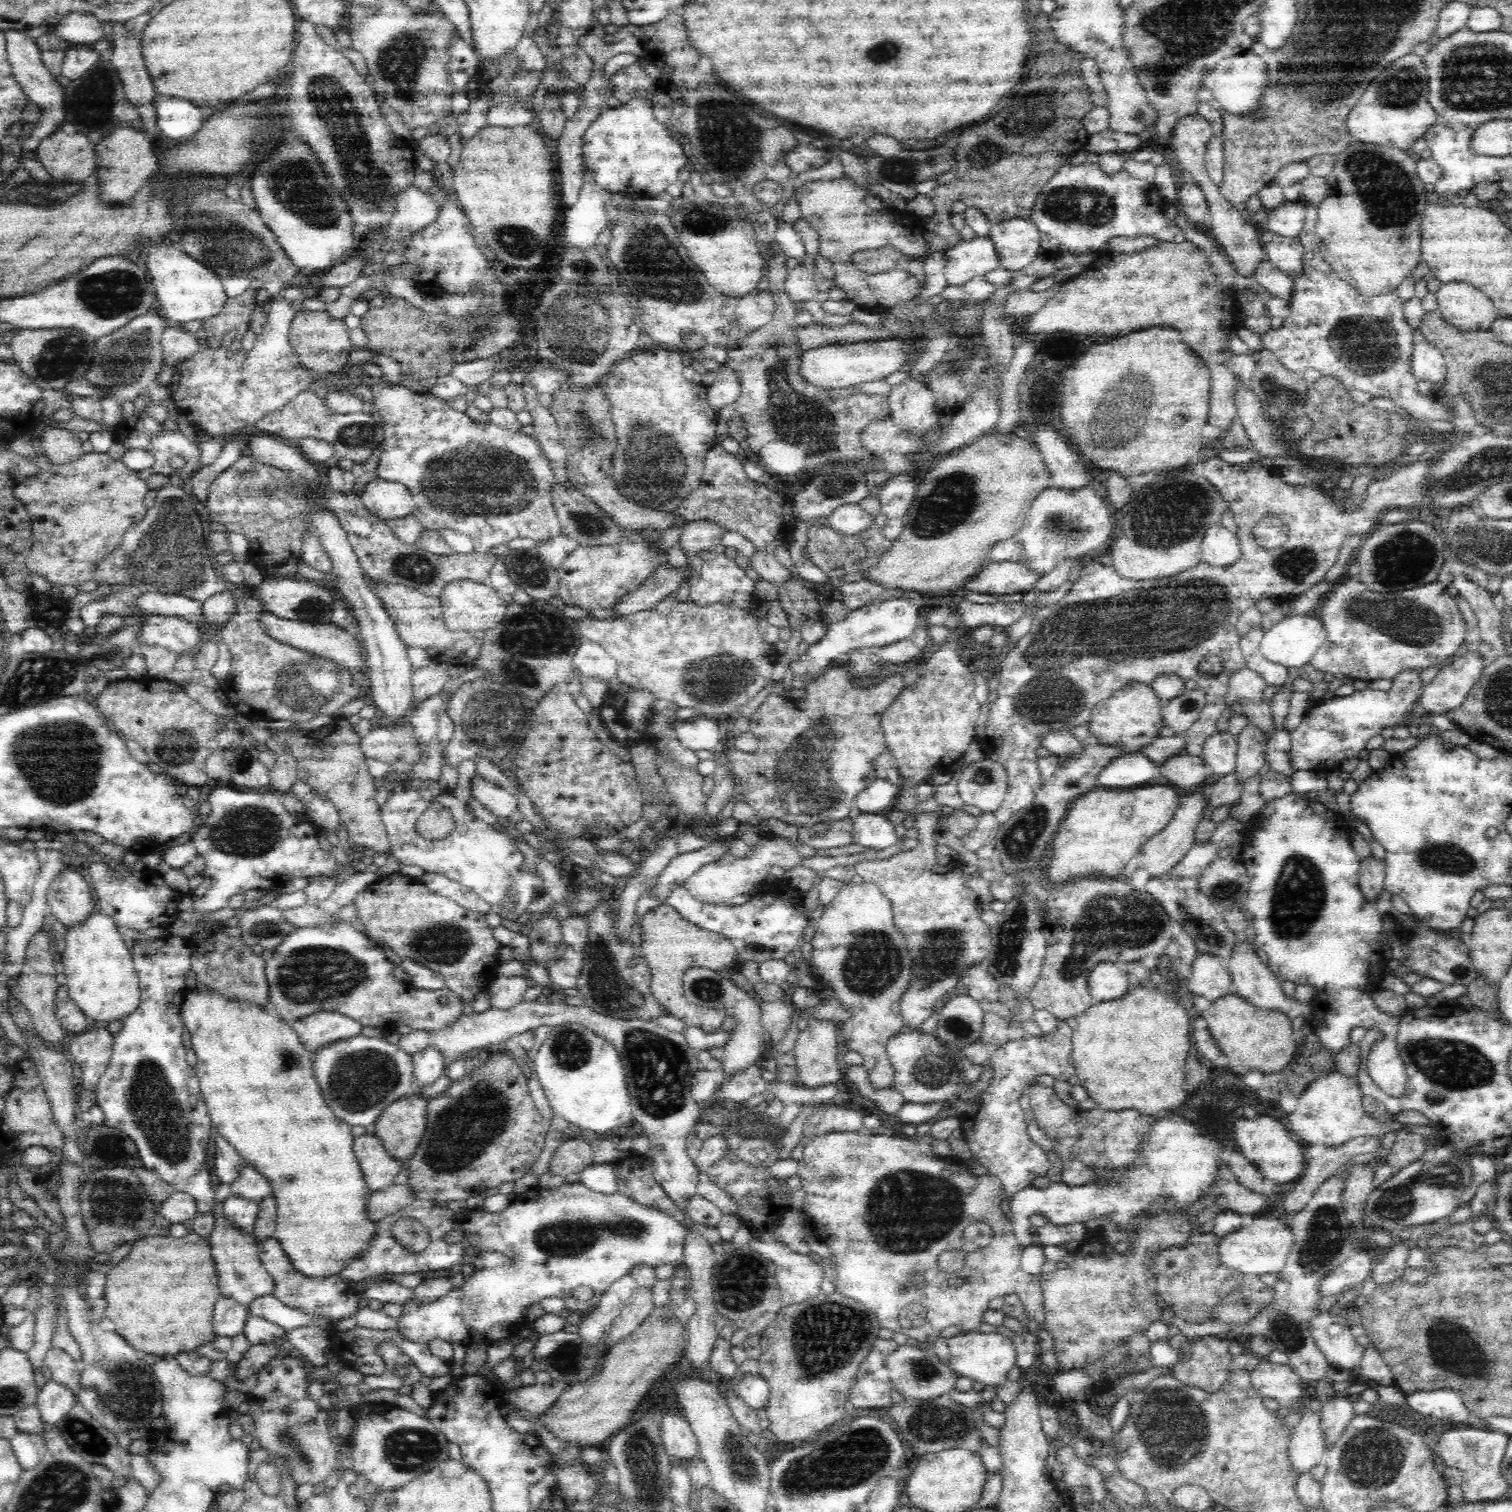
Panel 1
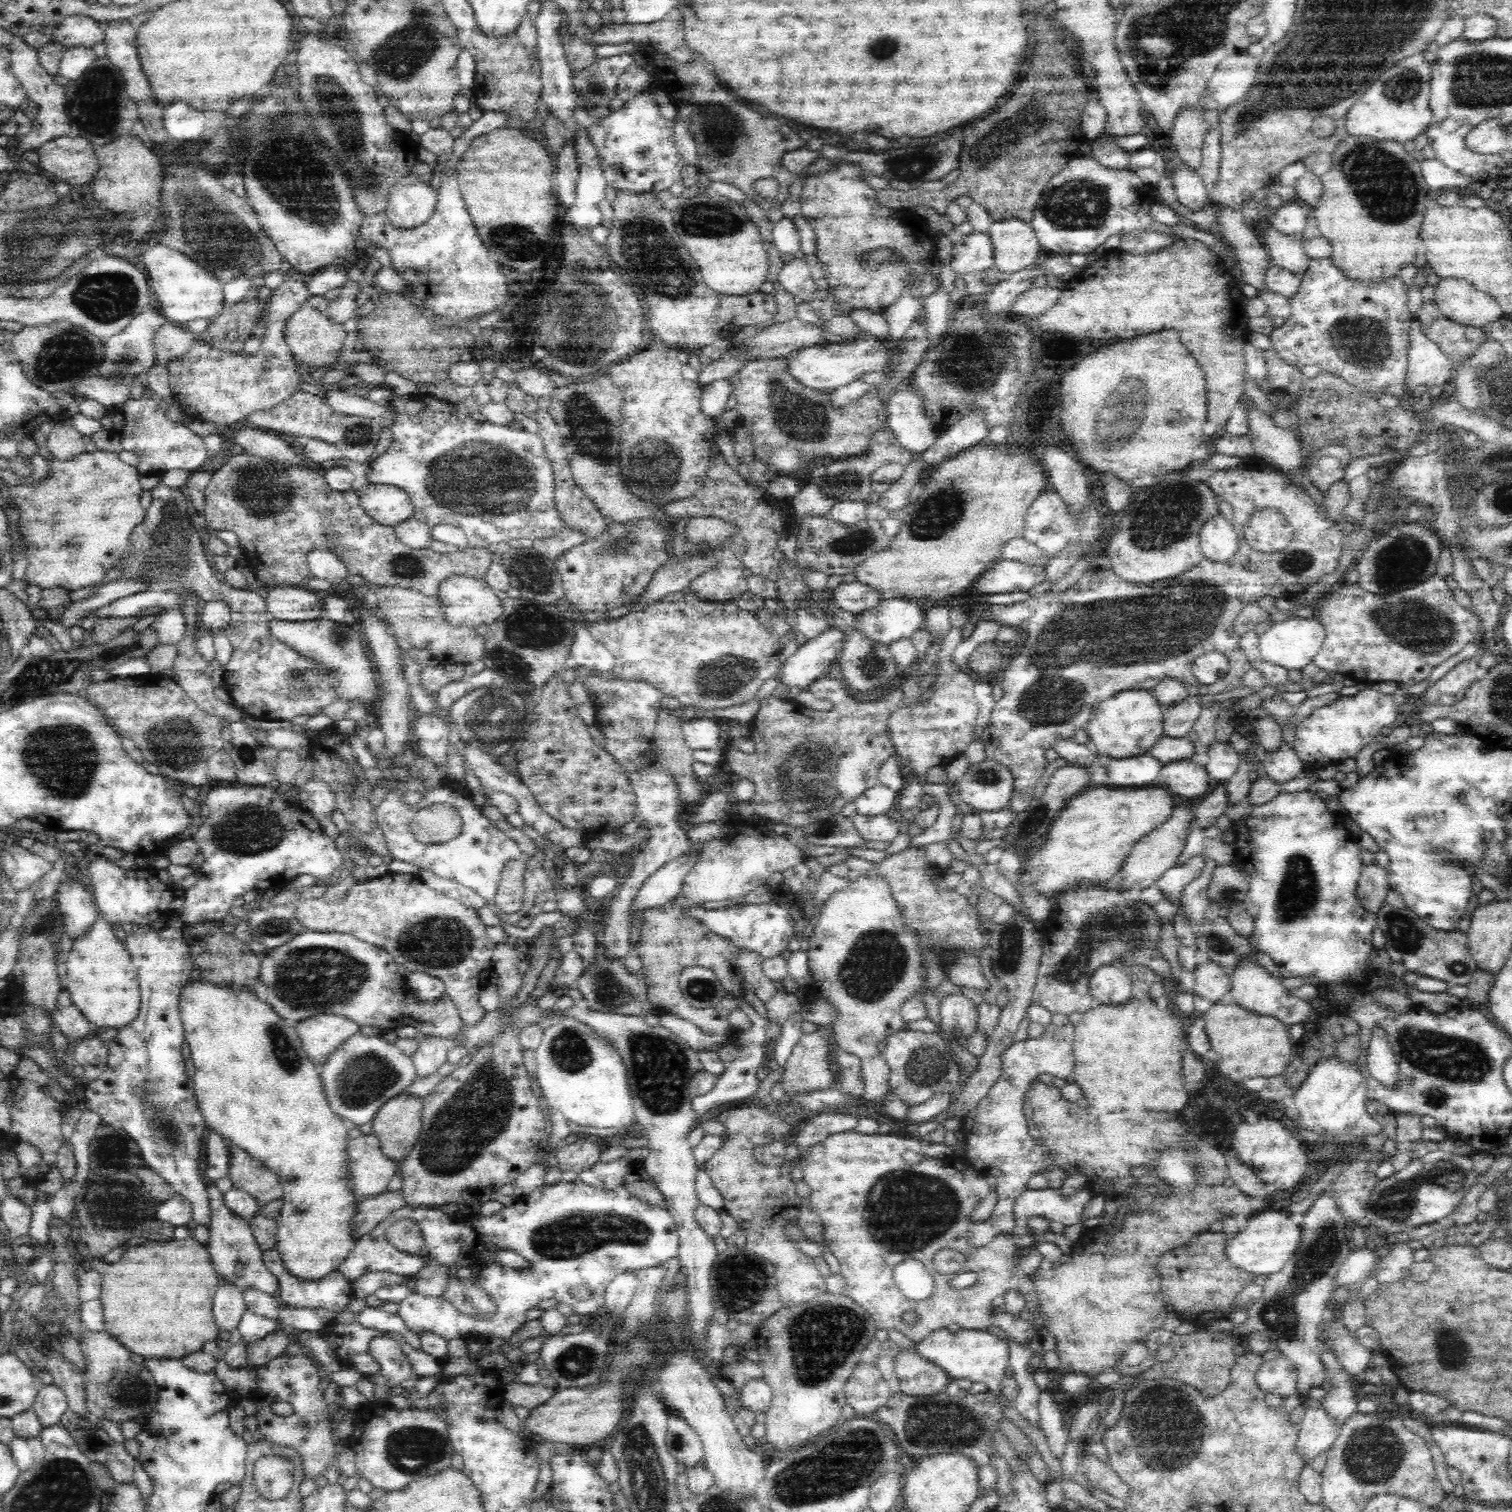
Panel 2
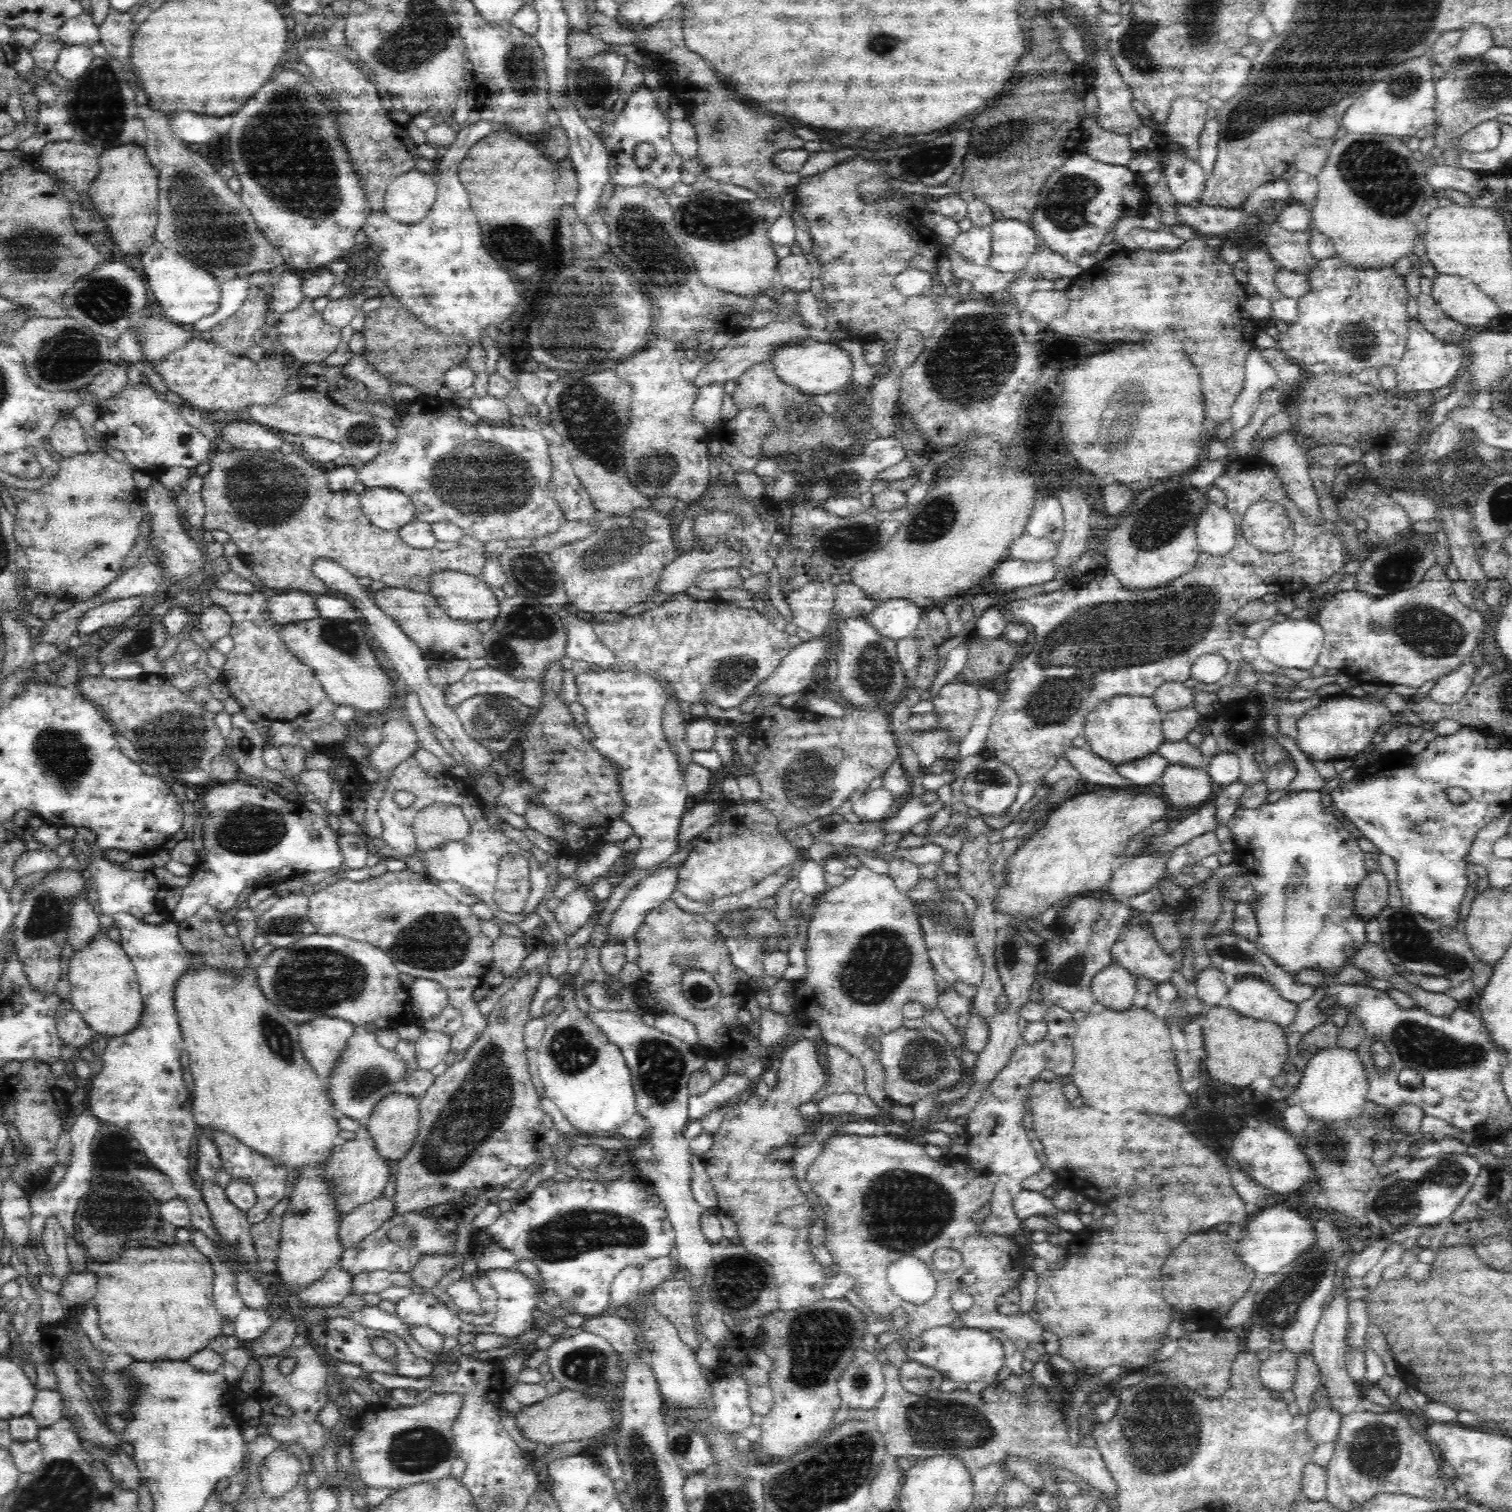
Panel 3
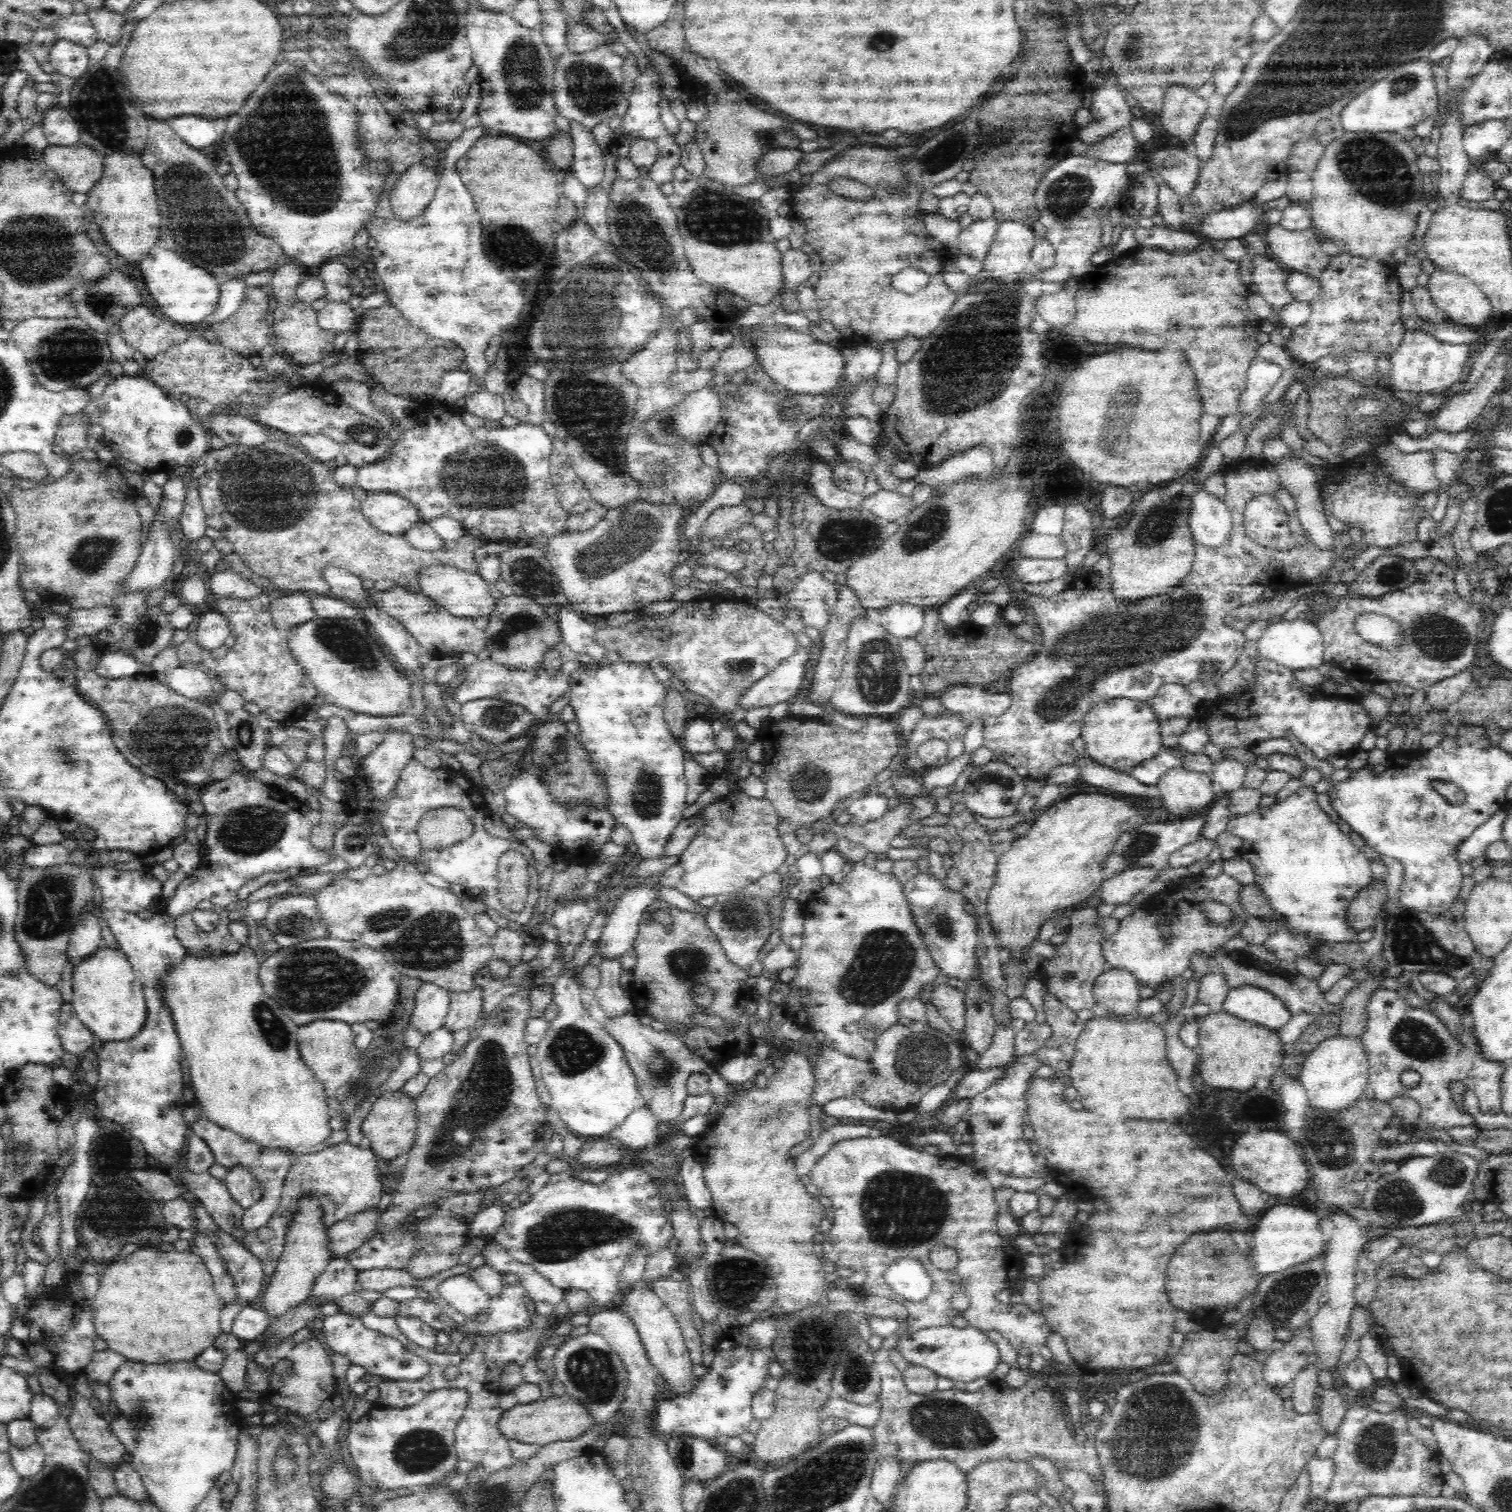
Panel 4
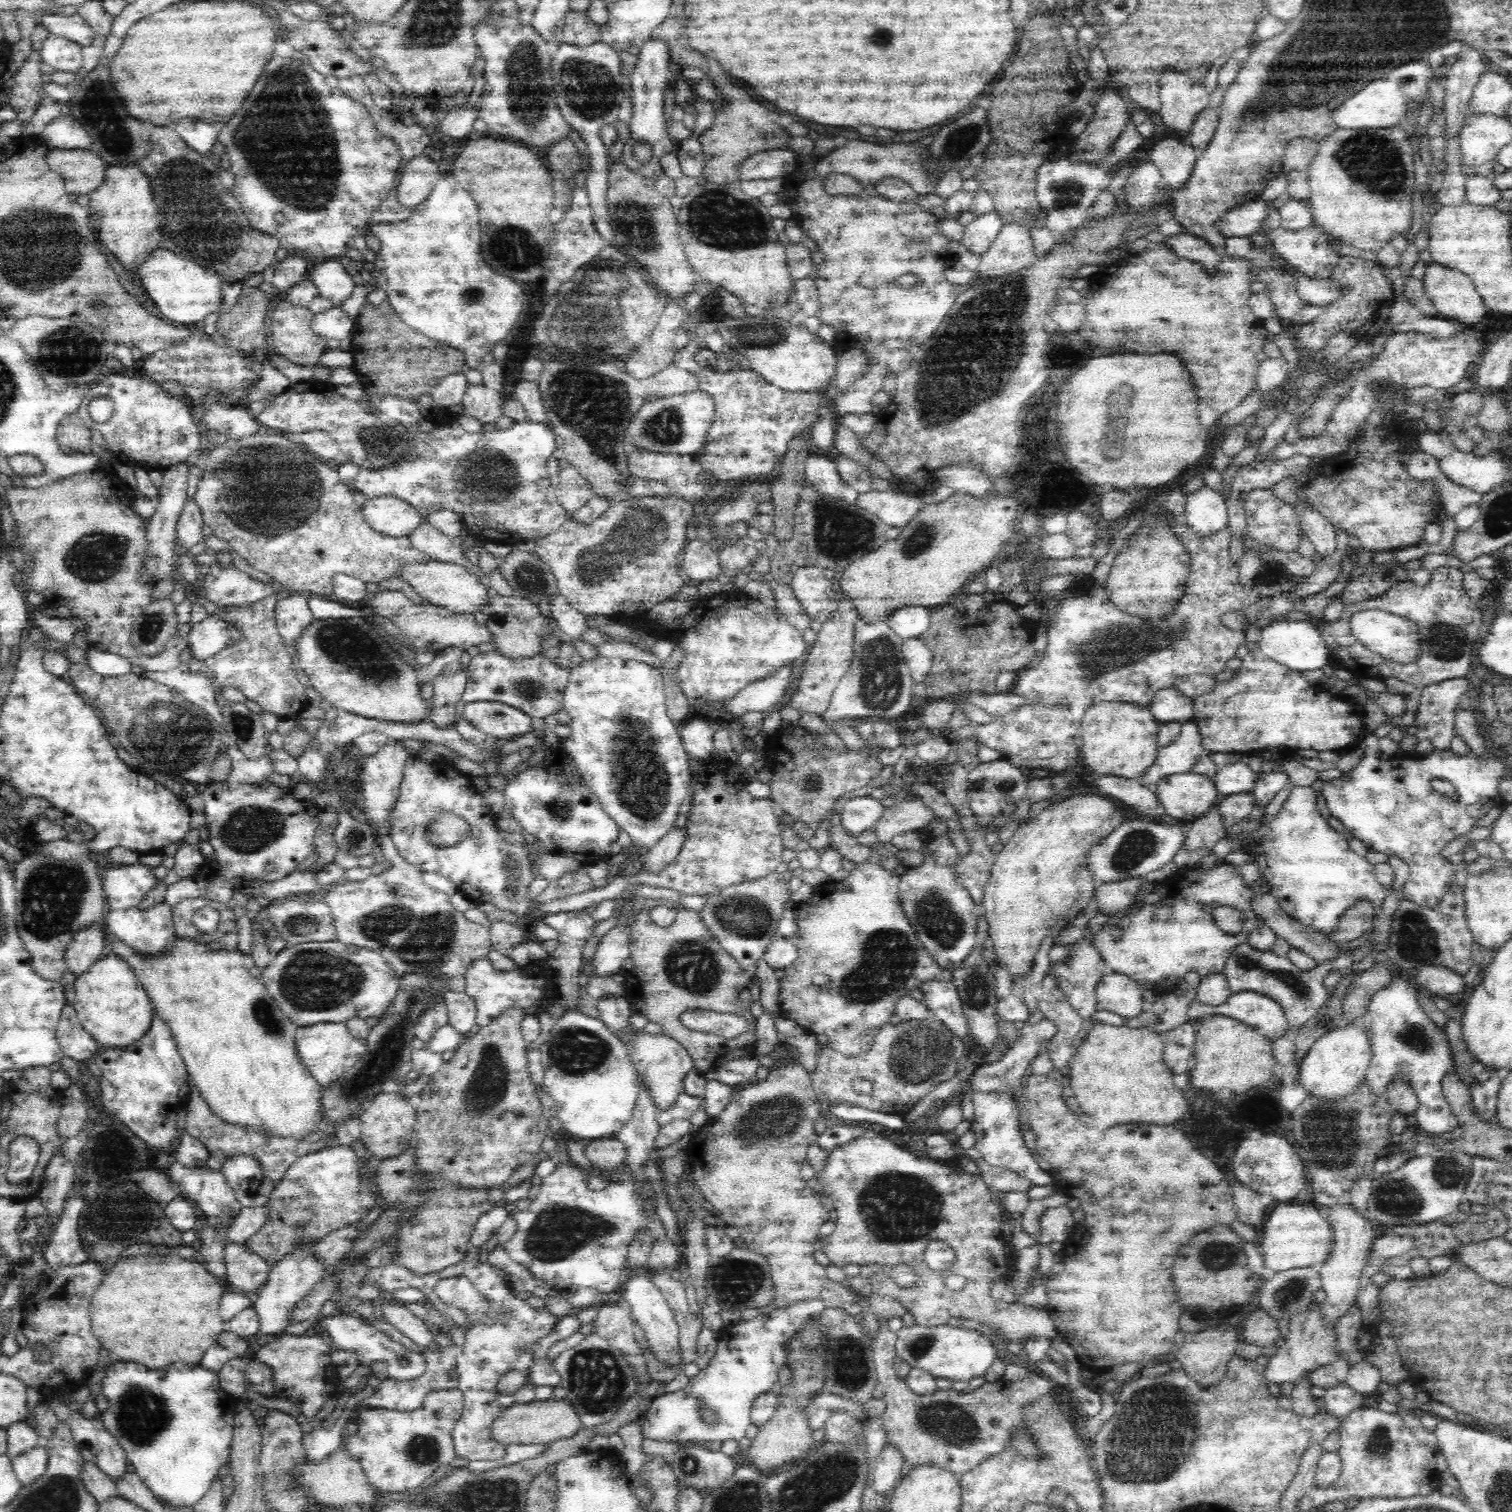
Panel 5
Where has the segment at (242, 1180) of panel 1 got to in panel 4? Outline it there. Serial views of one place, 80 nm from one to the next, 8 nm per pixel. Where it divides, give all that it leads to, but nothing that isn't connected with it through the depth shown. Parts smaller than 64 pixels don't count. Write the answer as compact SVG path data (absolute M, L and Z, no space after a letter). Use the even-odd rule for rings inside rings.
M208 1119L198 1120L198 1122L191 1124L191 1128L191 1133L194 1133L206 1141L209 1149L215 1156L216 1163L227 1169L228 1172L234 1170L236 1166L245 1168L245 1170L248 1170L250 1175L258 1181L258 1184L262 1187L262 1196L256 1204L253 1204L245 1210L241 1226L245 1228L246 1234L254 1228L262 1228L262 1226L270 1220L270 1217L274 1214L276 1208L278 1208L283 1197L283 1184L293 1161L290 1151L286 1151L286 1149L264 1150L258 1147L258 1144L250 1143L242 1139L240 1135L222 1129L217 1124L208 1121Z

